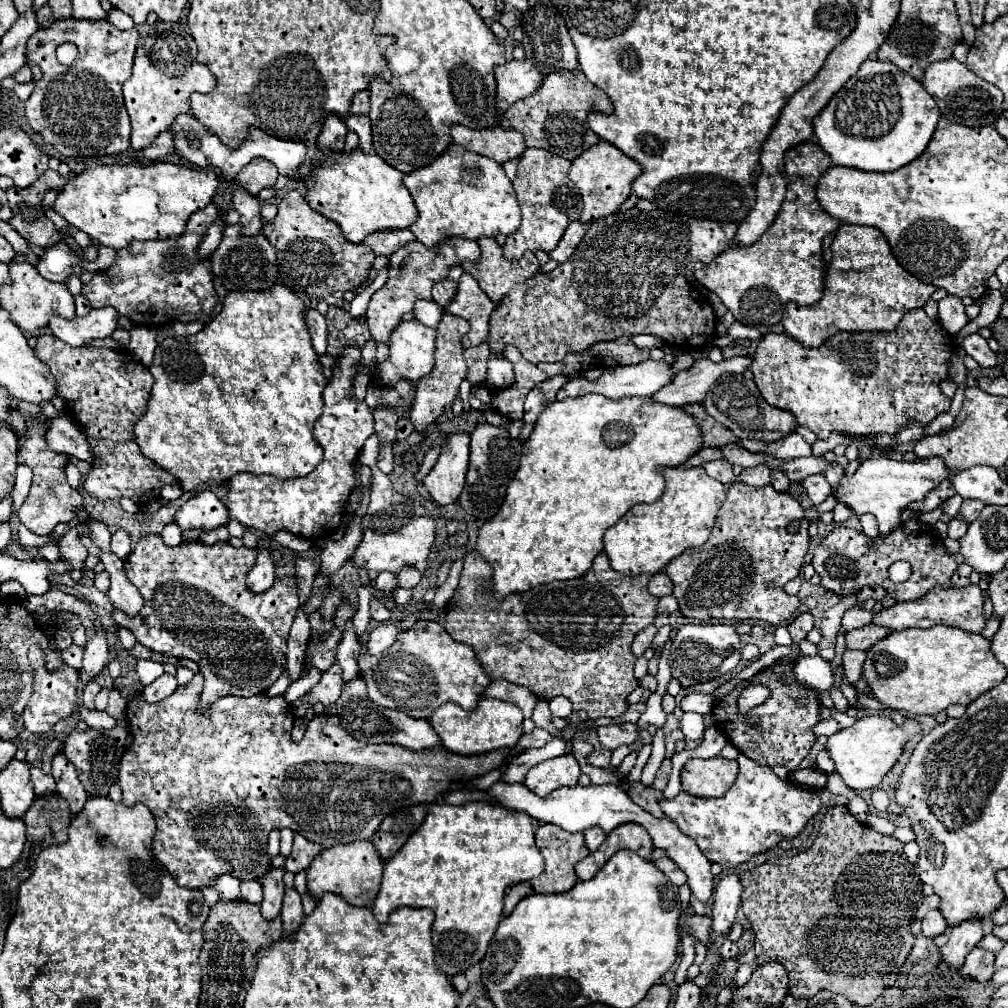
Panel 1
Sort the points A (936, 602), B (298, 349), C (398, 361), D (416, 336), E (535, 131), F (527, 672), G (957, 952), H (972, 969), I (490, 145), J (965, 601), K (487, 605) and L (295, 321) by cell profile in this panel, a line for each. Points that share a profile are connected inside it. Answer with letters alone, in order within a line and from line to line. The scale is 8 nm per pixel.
A J
B L
C D
E
F K
G
H
I

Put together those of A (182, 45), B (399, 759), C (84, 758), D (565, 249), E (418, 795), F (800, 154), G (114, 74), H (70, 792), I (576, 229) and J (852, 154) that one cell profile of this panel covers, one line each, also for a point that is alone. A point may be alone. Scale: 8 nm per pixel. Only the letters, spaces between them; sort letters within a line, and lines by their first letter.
A
B E
C
D I
F
G
H
J

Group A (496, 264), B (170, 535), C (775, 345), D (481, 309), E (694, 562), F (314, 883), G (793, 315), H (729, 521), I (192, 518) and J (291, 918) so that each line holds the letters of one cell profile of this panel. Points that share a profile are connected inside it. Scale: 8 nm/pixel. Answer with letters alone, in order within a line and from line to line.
A
B
C
D
E H
F
G
I
J

